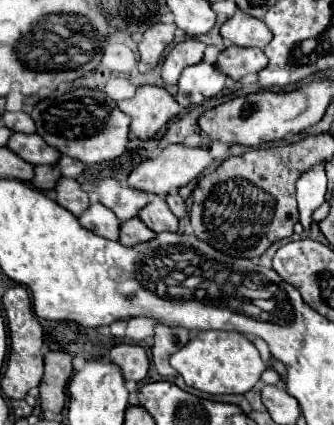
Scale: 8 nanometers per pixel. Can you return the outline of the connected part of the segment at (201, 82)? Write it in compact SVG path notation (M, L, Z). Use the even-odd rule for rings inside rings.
M205 61L187 67L187 71L181 73L179 89L173 95L181 107L189 109L193 105L201 105L205 99L215 97L225 87L225 75L215 69L215 65L209 65Z

